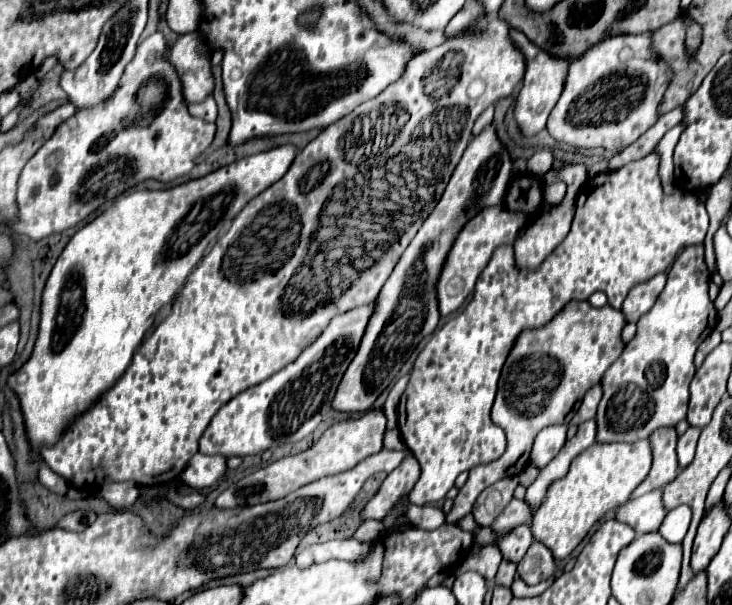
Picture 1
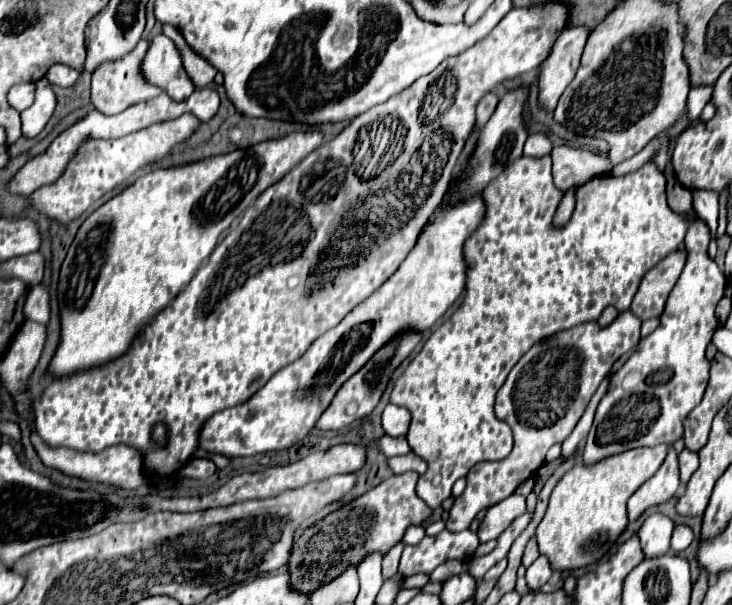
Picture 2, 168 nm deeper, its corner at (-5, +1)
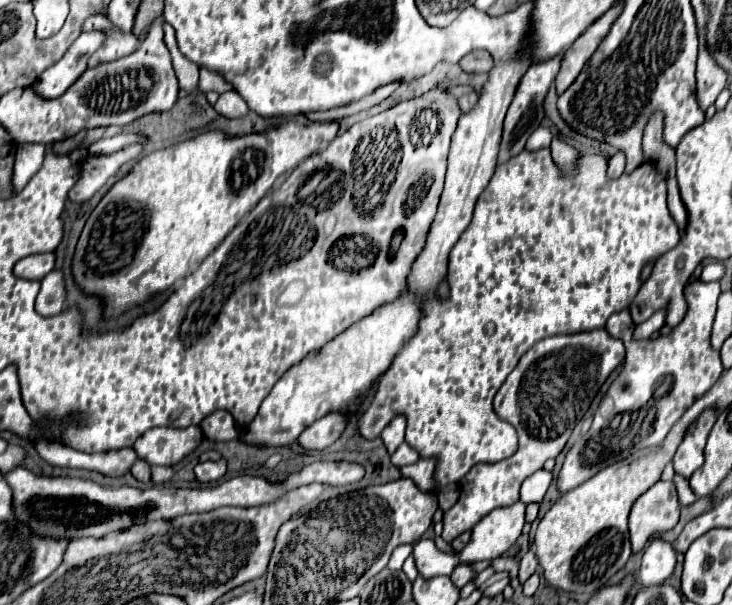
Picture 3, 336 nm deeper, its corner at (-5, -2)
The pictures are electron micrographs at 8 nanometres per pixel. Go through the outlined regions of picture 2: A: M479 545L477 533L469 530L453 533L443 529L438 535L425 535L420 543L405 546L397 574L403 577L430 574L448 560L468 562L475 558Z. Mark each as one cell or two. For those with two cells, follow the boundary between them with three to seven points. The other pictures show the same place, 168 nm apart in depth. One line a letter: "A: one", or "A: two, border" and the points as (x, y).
A: one

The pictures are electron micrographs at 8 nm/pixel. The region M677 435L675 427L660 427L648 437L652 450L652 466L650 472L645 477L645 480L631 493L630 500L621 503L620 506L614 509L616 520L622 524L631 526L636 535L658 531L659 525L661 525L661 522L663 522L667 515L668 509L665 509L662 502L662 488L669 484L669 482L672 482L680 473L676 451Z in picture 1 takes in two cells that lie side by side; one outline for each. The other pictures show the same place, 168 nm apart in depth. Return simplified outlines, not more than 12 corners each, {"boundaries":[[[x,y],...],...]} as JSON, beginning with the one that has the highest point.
{"boundaries":[[[675,427],[648,437],[652,466],[630,499],[662,489],[680,473]],[[662,489],[621,503],[618,522],[636,535],[658,531],[668,509]]]}

